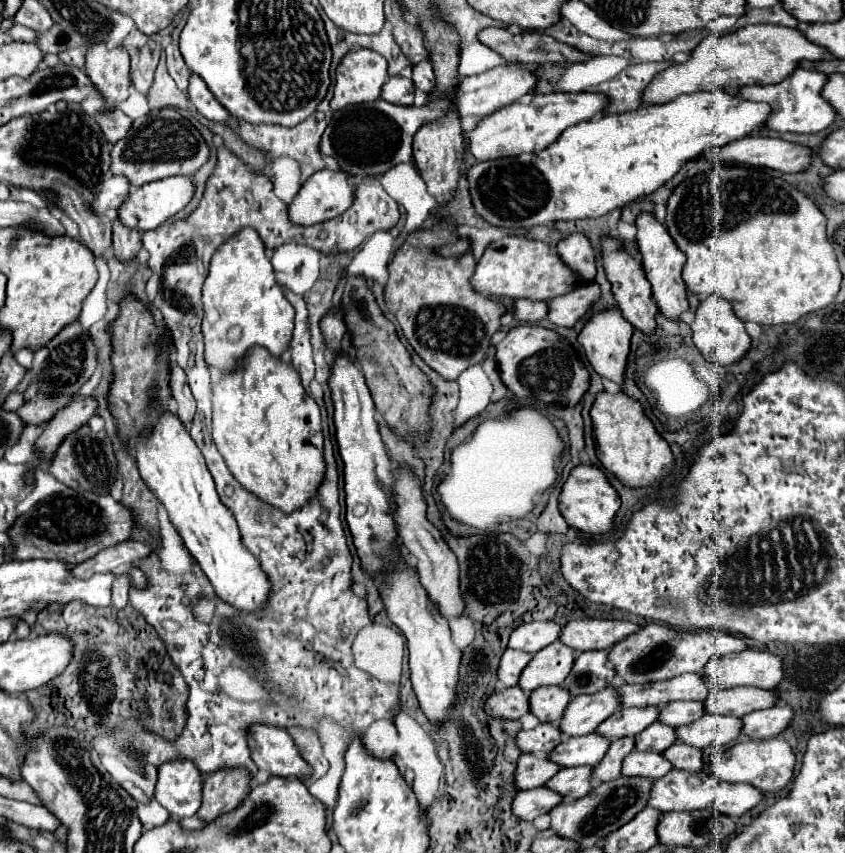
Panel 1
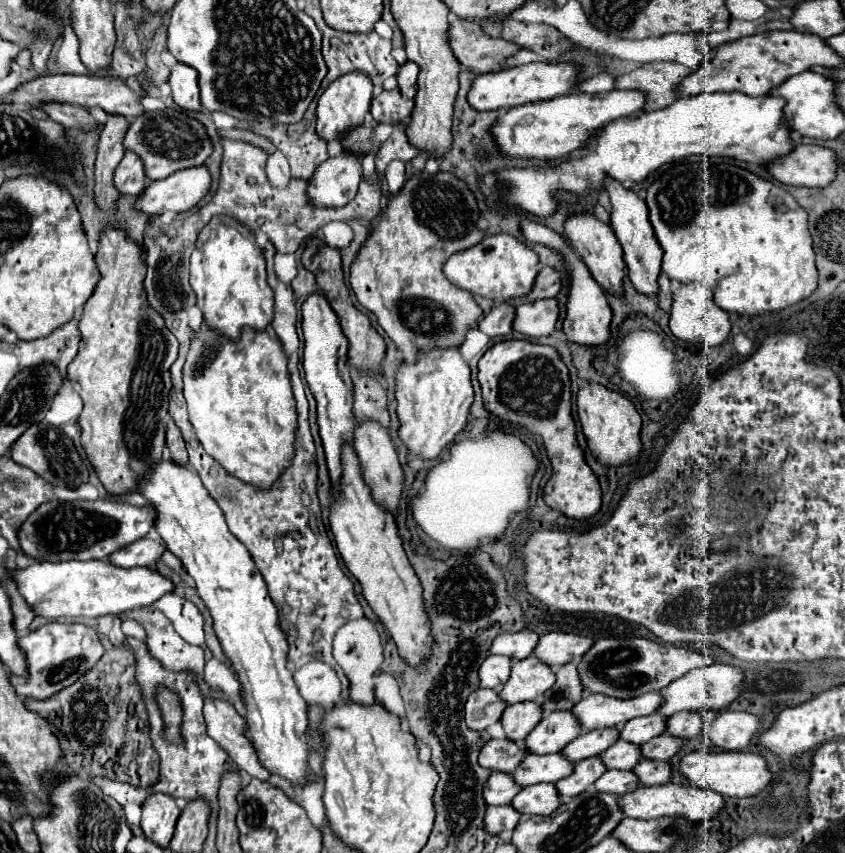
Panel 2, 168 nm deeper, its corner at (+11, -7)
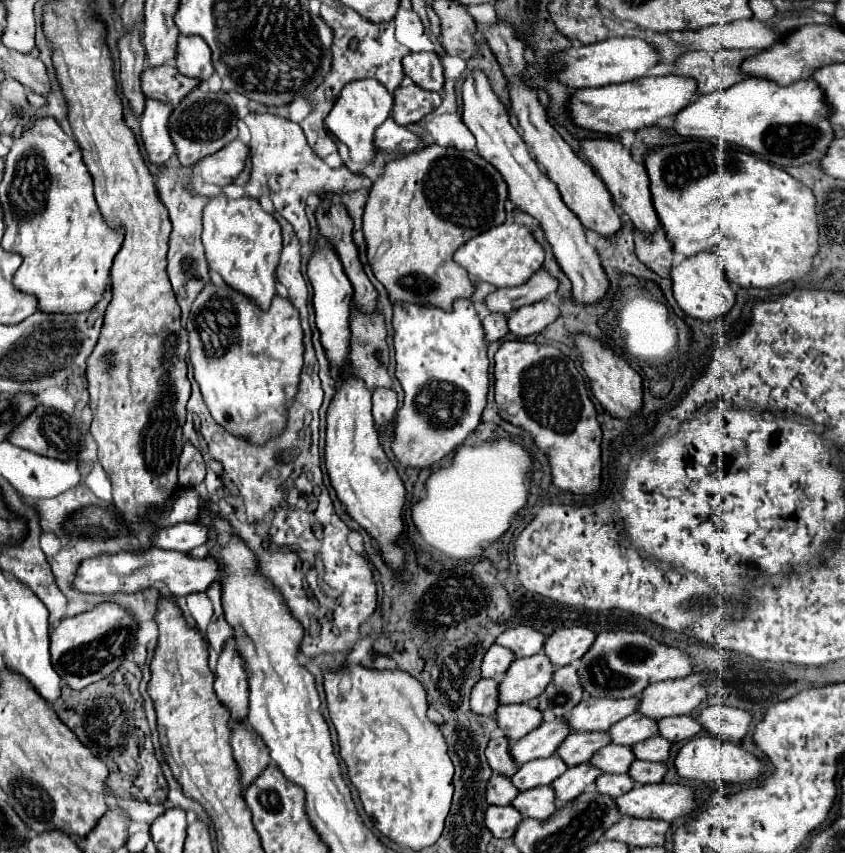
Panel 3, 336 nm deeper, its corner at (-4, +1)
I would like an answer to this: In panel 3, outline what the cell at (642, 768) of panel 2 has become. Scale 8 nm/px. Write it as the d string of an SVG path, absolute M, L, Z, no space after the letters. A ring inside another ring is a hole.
M633 761L629 767L629 777L639 783L639 785L649 785L649 783L659 783L665 775L667 767L665 763L653 763L653 761Z

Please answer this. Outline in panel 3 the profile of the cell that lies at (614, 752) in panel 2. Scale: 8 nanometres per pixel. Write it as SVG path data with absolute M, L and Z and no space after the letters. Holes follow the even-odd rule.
M613 743L595 751L595 755L589 759L589 763L601 769L601 773L627 773L633 761L635 755L631 753L631 747L613 745Z

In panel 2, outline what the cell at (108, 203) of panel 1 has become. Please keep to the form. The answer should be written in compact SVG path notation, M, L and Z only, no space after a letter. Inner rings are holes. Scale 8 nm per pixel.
M124 153L124 159L116 167L114 187L120 195L138 195L144 189L144 167L134 153Z

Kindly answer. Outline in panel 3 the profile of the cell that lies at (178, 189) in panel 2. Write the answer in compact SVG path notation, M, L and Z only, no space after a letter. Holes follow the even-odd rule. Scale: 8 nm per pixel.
M235 139L229 145L225 145L219 153L213 153L211 159L205 157L203 161L199 161L193 167L193 175L203 175L205 183L225 187L239 177L239 173L245 167L245 161L249 157L249 151L251 149L247 143Z

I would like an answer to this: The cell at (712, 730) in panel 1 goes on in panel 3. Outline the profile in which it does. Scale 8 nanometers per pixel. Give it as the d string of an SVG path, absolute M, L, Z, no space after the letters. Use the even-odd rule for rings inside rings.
M655 735L655 737L649 737L647 741L633 745L631 751L635 753L635 759L663 763L669 757L669 747L671 747L671 743L667 739L663 739L661 735Z

